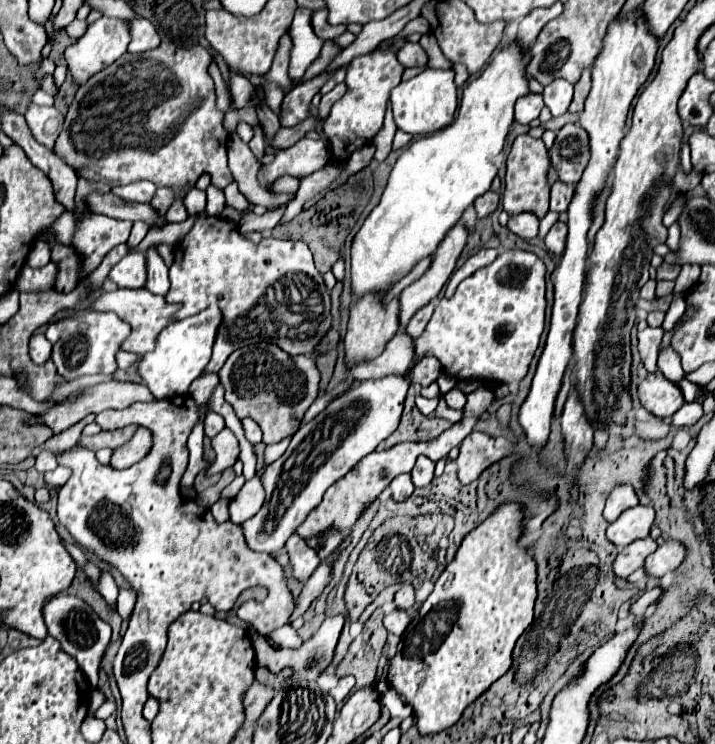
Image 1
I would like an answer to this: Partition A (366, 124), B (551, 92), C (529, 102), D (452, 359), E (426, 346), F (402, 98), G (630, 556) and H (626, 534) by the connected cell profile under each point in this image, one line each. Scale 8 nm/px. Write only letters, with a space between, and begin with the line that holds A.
A
B
C
D E
F
G
H

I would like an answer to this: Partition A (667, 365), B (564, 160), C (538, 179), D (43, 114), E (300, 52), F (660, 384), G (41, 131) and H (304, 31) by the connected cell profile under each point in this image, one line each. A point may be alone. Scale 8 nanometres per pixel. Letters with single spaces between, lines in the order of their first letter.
A
B
C
D G
E H
F

